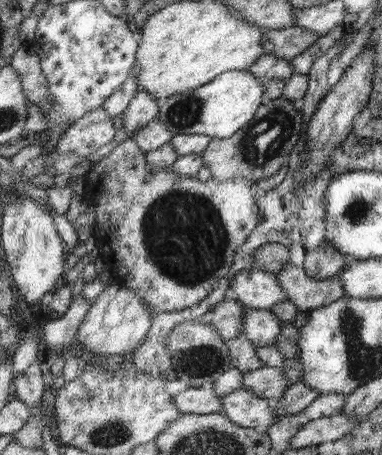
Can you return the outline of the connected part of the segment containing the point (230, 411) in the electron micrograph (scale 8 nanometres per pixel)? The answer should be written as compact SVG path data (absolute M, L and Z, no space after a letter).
M247 389L221 397L221 405L223 410L220 414L230 418L235 425L257 429L263 433L281 418L274 414L275 410L269 407L266 398L259 397L259 394L251 393L251 390Z

